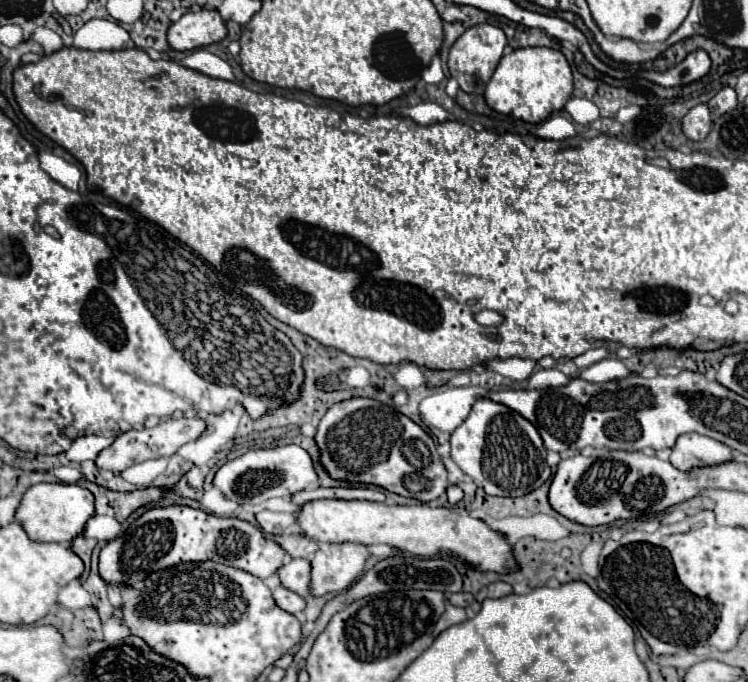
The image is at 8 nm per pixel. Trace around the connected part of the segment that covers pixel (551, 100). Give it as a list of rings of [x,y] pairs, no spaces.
[[[528,46],[516,48],[502,56],[490,82],[486,84],[486,104],[500,114],[510,114],[518,120],[540,124],[554,112],[560,112],[572,96],[572,70],[564,54],[556,48]]]

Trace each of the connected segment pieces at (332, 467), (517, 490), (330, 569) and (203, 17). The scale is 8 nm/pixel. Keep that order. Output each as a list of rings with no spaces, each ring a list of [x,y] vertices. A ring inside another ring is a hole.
[[[350,398],[334,404],[318,424],[316,442],[324,468],[336,480],[382,486],[388,492],[420,502],[436,500],[448,488],[448,470],[440,460],[434,440],[408,416],[378,400]]]
[[[488,398],[476,400],[468,418],[452,432],[450,456],[492,496],[524,496],[552,476],[538,430],[518,412]]]
[[[354,542],[320,548],[312,558],[312,594],[324,596],[346,590],[362,574],[368,556],[368,548]]]
[[[198,10],[186,12],[178,22],[172,22],[168,28],[168,44],[174,50],[196,50],[214,42],[220,42],[226,36],[226,24],[220,18],[218,10]]]

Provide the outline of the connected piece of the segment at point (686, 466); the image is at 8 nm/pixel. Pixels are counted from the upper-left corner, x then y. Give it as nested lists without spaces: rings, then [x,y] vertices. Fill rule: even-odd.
[[[680,434],[676,444],[670,448],[670,464],[678,470],[690,470],[696,466],[712,466],[732,460],[732,452],[718,440],[702,434]]]

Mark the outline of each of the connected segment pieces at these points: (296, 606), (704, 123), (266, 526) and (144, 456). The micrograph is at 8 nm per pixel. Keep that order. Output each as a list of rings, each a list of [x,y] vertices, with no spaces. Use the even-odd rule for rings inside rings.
[[[278,586],[278,588],[274,590],[274,600],[276,600],[276,604],[278,604],[282,610],[286,610],[286,612],[290,612],[290,614],[298,614],[298,612],[302,612],[304,606],[306,606],[306,602],[304,602],[302,596],[298,596],[296,592],[292,592],[292,590],[284,588],[284,586]]]
[[[706,104],[694,106],[684,118],[682,118],[682,132],[690,140],[704,140],[712,128],[710,110]]]
[[[262,510],[256,514],[256,520],[260,524],[260,528],[268,534],[280,534],[284,528],[290,528],[296,524],[296,518],[288,512],[270,512],[270,510]]]
[[[198,416],[194,418],[170,418],[164,420],[160,424],[156,424],[154,428],[140,428],[140,430],[128,430],[116,436],[116,440],[112,442],[112,446],[104,448],[98,458],[96,458],[96,466],[102,470],[110,470],[114,474],[120,474],[124,468],[144,462],[144,460],[152,460],[152,458],[162,458],[162,456],[172,456],[180,446],[184,446],[190,440],[196,440],[202,432],[206,430],[206,422]]]

